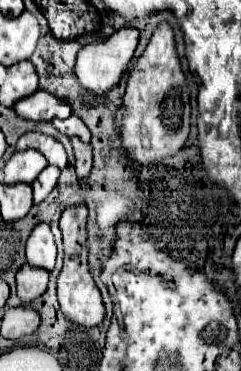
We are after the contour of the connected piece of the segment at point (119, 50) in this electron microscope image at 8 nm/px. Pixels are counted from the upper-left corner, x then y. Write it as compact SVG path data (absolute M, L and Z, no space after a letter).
M121 27L119 31L105 37L103 41L93 41L93 43L85 45L77 53L77 65L75 65L75 73L81 81L81 85L97 95L107 93L121 79L123 71L127 69L127 63L131 61L133 53L135 53L137 39L139 39L139 31L135 27Z

